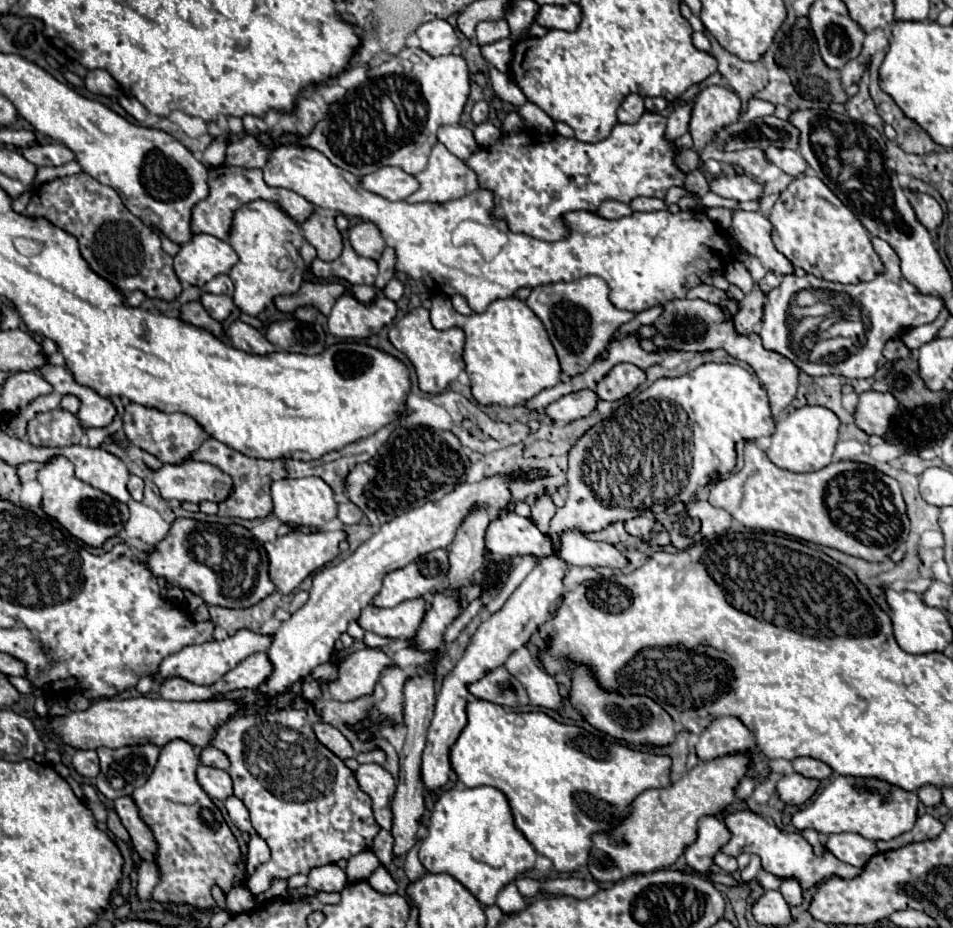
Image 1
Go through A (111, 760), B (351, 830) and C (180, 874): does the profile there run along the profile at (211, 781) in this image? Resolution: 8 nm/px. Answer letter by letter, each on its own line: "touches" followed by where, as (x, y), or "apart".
A: apart
B: touches (231, 781)
C: touches (200, 785)

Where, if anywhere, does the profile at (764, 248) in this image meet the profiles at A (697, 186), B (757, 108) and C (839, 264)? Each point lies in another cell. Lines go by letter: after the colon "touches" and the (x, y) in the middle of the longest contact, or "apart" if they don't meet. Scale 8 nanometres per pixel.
A: apart
B: apart
C: touches (775, 246)

